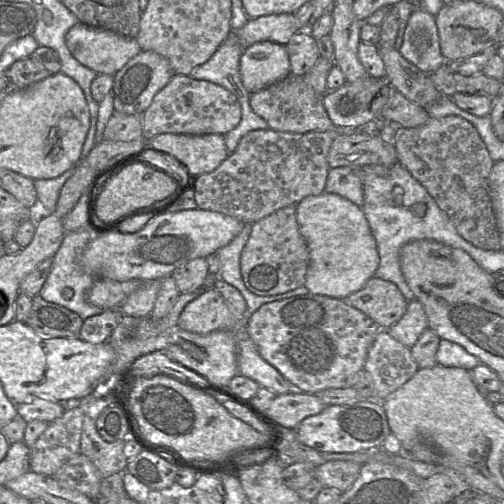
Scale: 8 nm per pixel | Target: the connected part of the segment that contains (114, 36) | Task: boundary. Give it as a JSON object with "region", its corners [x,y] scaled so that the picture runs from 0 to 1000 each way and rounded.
{"region":[[[165,46],[137,58],[129,83],[153,121],[194,147],[228,149],[282,101],[270,75]]]}

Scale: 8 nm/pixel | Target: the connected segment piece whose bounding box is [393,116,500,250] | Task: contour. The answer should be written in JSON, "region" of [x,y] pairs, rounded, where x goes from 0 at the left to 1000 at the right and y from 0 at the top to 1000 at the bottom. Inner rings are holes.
{"region":[[[885,230],[851,234],[829,252],[786,252],[780,288],[790,323],[845,373],[919,474],[958,496],[992,496],[970,373],[970,347],[980,321],[933,242],[911,230]]]}

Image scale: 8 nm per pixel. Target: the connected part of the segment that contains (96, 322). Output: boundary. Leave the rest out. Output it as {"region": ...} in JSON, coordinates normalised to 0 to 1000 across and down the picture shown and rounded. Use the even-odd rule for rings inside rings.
{"region":[[[236,613],[208,615],[165,637],[157,673],[181,683],[200,683],[214,675],[222,657],[238,643],[246,623]]]}

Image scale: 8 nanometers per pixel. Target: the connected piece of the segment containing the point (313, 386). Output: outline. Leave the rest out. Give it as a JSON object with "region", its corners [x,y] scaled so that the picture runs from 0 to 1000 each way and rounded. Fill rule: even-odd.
{"region":[[[609,581],[563,595],[536,599],[520,605],[504,619],[490,639],[492,661],[508,685],[516,706],[542,726],[579,764],[581,776],[597,776],[613,782],[627,782],[639,774],[667,770],[694,770],[702,764],[702,748],[720,734],[734,688],[738,687],[756,651],[726,623],[710,613],[688,605],[679,593],[657,591],[641,585]]]}

